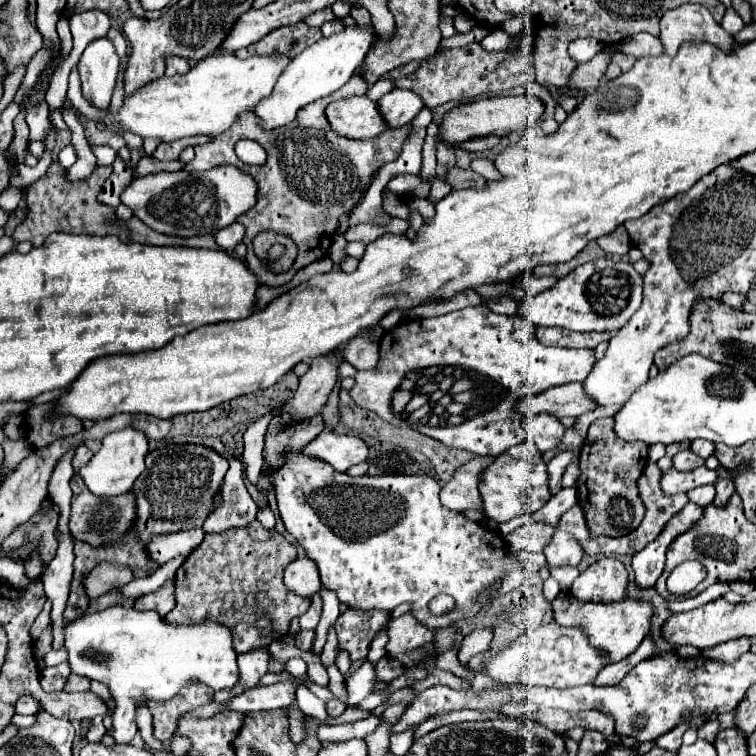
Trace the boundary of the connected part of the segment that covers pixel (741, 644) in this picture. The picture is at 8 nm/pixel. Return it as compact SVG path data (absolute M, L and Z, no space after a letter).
M736 638L732 642L726 642L722 646L714 646L710 650L704 650L702 656L710 660L722 660L722 662L736 662L744 652L750 650L750 638Z

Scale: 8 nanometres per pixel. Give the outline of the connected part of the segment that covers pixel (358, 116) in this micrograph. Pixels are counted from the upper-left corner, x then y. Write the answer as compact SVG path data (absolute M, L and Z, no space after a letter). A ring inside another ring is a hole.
M368 96L342 98L328 104L326 118L332 130L344 138L370 140L386 130L386 124L382 124L378 116L376 102L368 100Z

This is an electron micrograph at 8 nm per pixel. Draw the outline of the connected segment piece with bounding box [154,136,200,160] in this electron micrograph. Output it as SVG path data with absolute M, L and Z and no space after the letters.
M192 136L190 140L174 140L170 144L160 144L154 152L154 158L156 160L178 160L180 152L186 148L186 146L196 146L198 144L198 138L200 136Z

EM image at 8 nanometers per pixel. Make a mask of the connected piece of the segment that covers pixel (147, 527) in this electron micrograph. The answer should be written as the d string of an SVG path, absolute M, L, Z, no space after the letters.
M168 444L152 450L146 456L146 470L134 482L138 518L130 536L120 544L104 546L98 550L90 548L86 542L74 540L74 554L76 554L74 580L72 580L70 598L64 610L64 620L74 620L82 612L86 612L90 598L84 592L82 580L96 564L114 562L120 566L128 566L134 572L134 578L150 576L156 568L154 564L150 564L150 560L146 560L146 556L142 556L142 544L152 536L152 532L180 532L180 530L200 528L212 510L210 504L212 504L214 492L218 492L226 470L228 470L228 460L206 446Z

